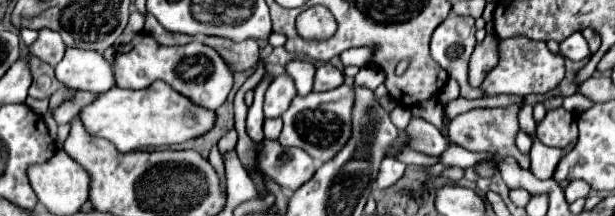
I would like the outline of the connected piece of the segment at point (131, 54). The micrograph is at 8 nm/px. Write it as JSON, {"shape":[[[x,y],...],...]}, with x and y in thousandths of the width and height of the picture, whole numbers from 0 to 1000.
{"shape":[[[233,148],[223,157],[210,204],[190,222],[184,333],[190,361],[190,398],[197,407],[226,417],[246,398],[252,370],[265,370],[291,435],[301,435],[301,454],[307,454],[314,481],[340,509],[353,509],[379,407],[379,343],[346,222],[320,185],[301,213],[259,213],[246,167]]]}

